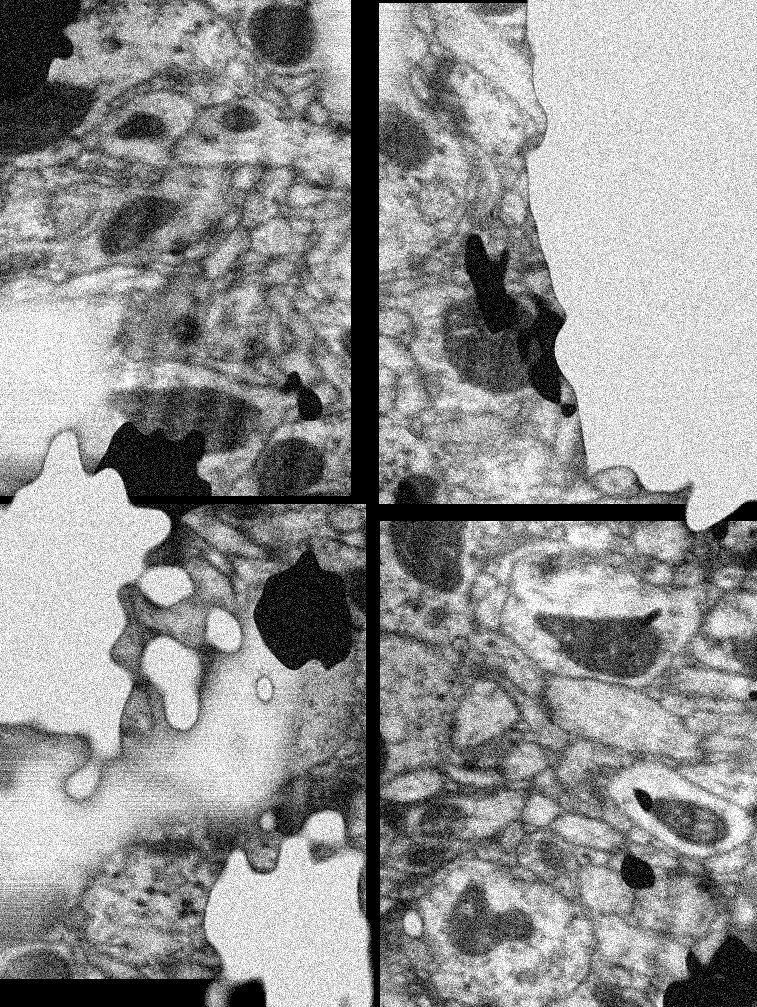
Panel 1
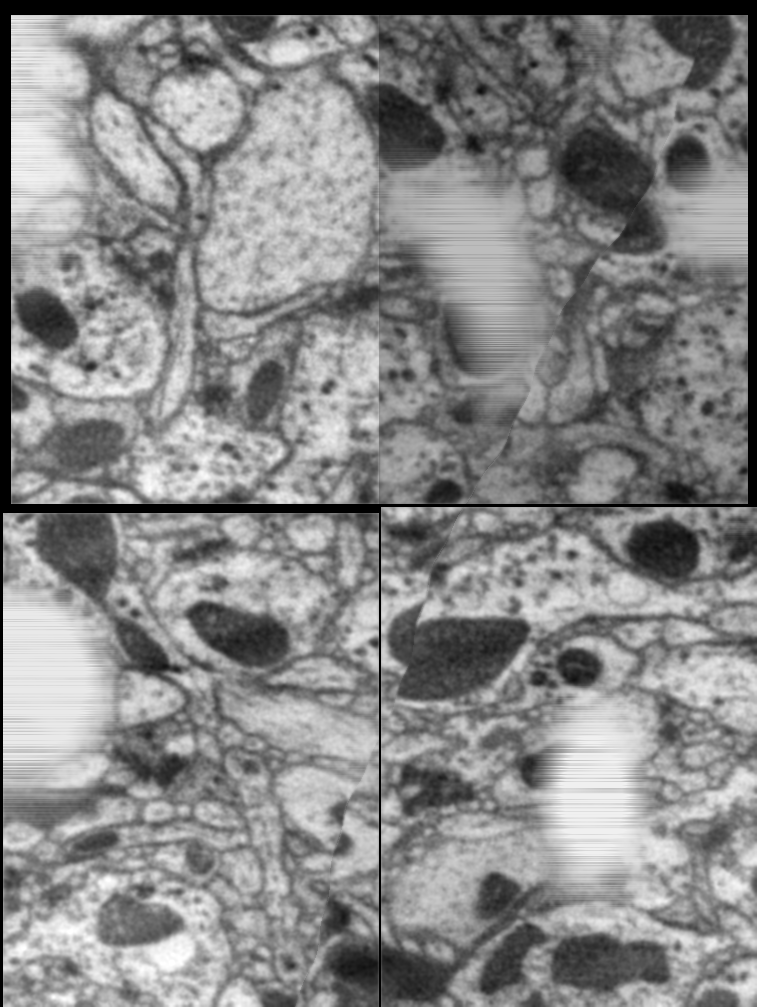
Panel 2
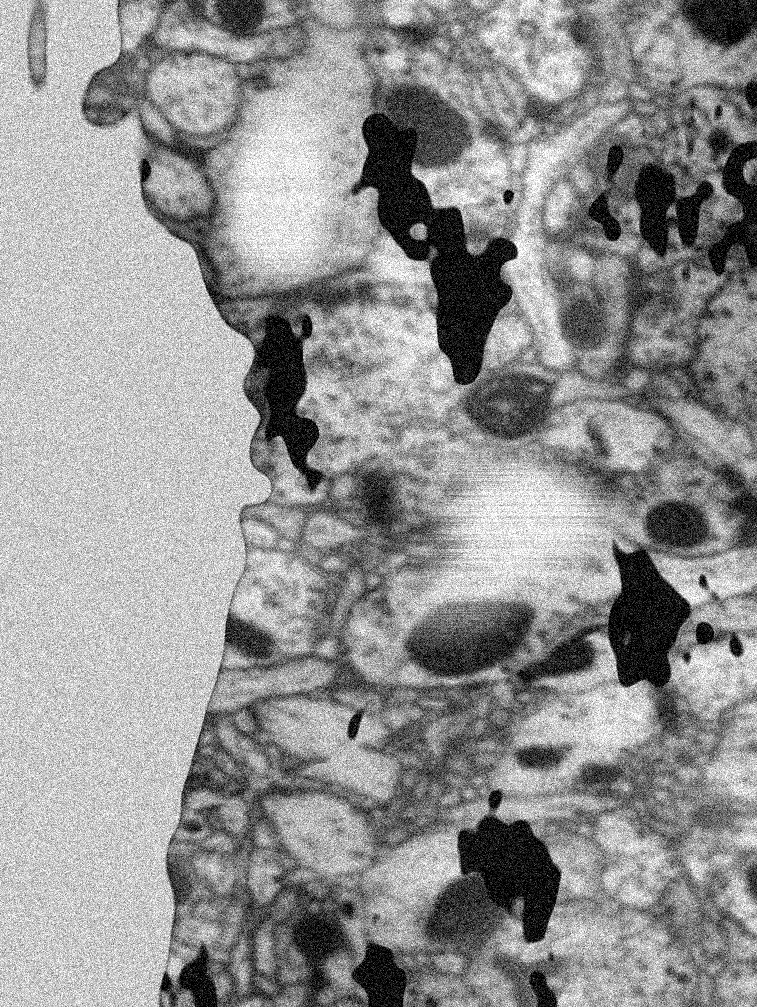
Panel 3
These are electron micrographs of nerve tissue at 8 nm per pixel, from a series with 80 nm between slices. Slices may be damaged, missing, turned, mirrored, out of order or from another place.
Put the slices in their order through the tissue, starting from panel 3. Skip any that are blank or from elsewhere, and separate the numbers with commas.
3, 2, 1

